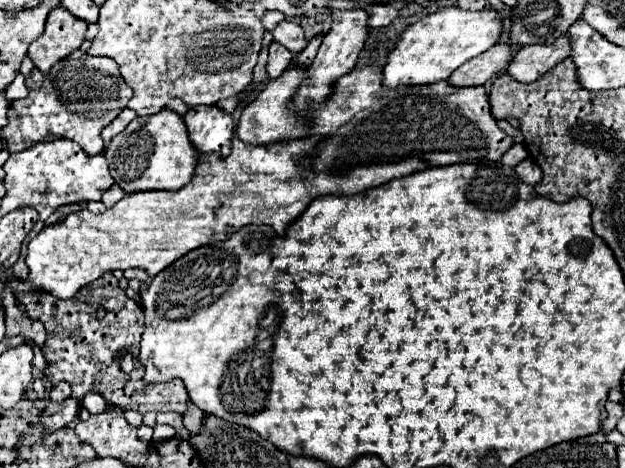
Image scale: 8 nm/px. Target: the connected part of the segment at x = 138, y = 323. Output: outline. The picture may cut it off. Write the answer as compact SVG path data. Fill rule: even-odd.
M105 275L93 281L93 285L85 285L85 289L81 289L81 293L77 293L77 297L71 297L69 301L57 301L49 293L31 293L23 295L21 303L27 307L29 315L33 319L39 319L47 329L43 355L49 365L43 369L43 375L49 379L51 385L57 385L61 381L69 383L73 389L73 399L77 401L83 401L89 391L95 391L109 405L133 409L143 415L147 411L175 411L179 415L185 415L189 395L180 379L145 385L143 371L125 373L119 369L117 363L113 363L115 353L127 351L137 357L139 339L145 329L143 307L139 307L125 295L113 275ZM103 297L107 297L107 301L103 301ZM99 305L105 309L105 317L97 319L95 327L95 309L99 309Z

